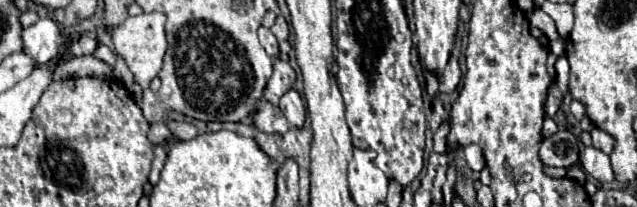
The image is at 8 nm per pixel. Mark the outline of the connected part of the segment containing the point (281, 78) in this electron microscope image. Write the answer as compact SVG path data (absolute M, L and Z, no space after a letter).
M274 59L274 75L268 81L264 99L270 101L272 105L278 105L284 91L290 91L294 87L294 83L296 83L296 73L290 67L290 63L286 63L282 59Z

